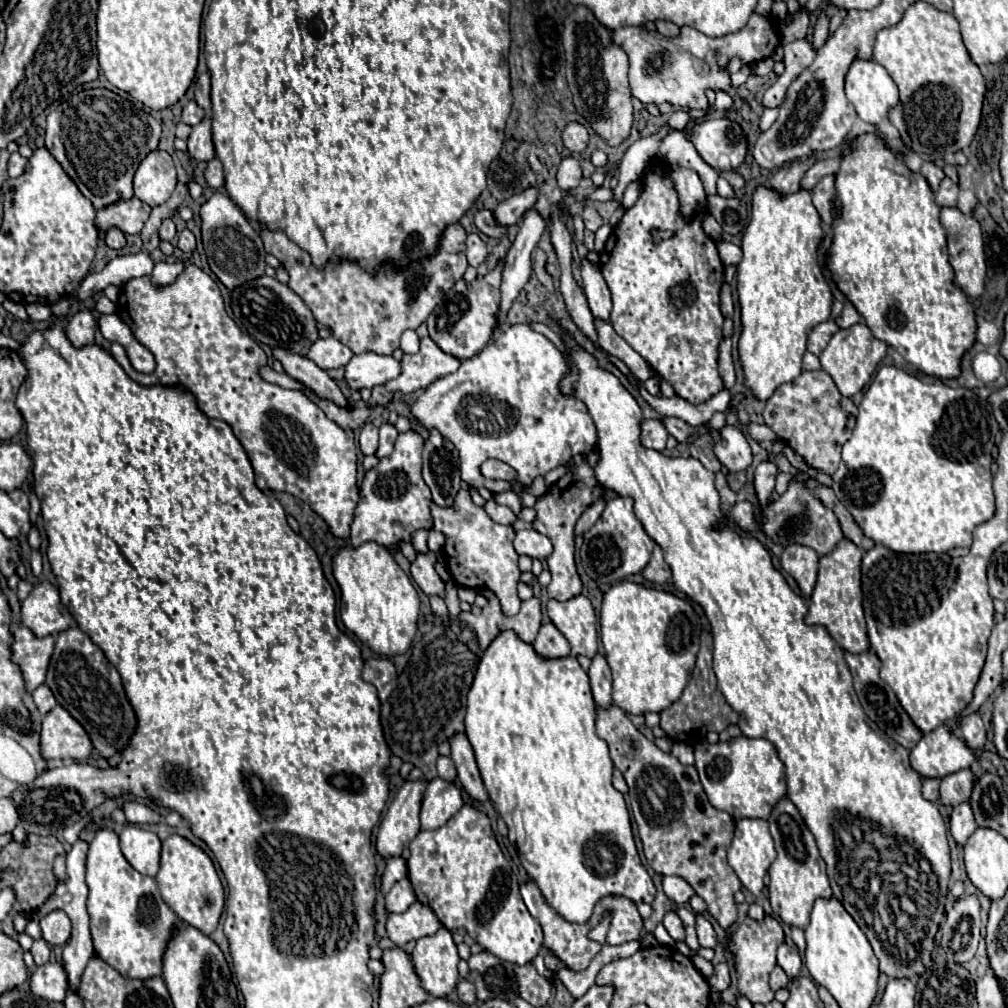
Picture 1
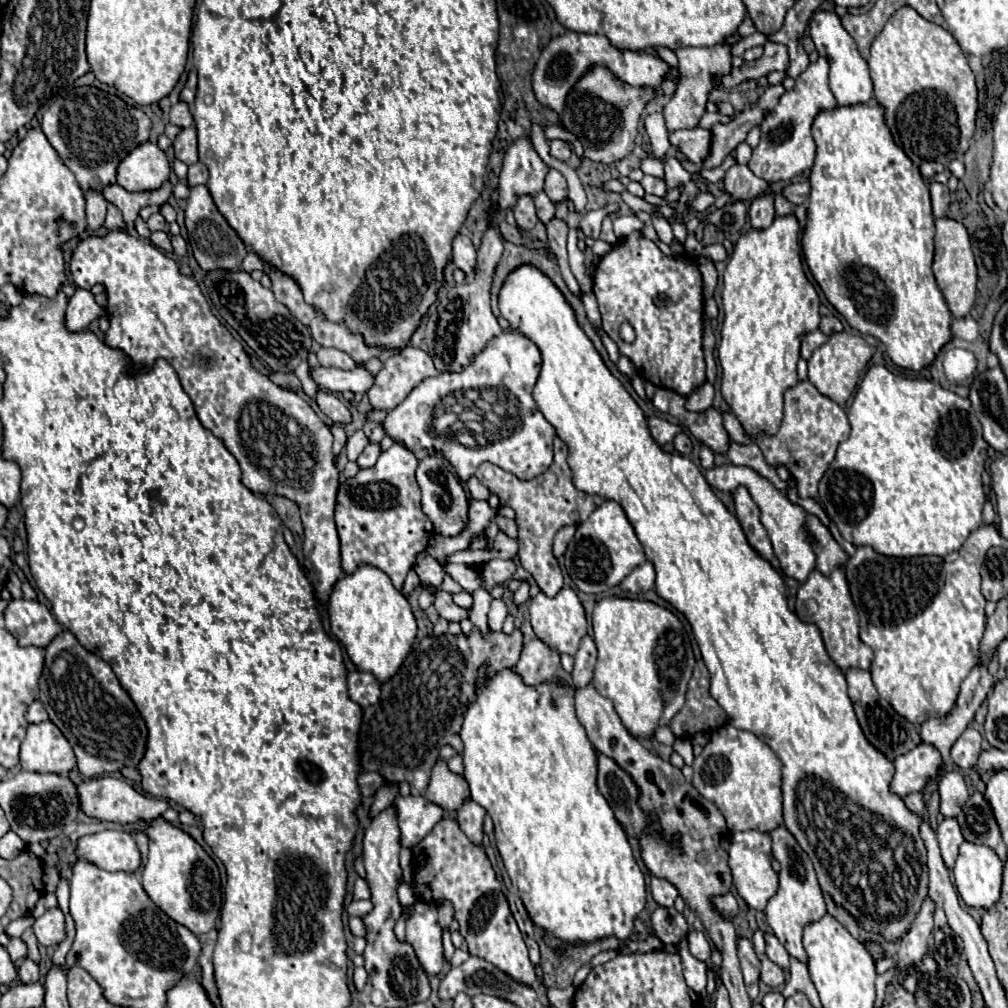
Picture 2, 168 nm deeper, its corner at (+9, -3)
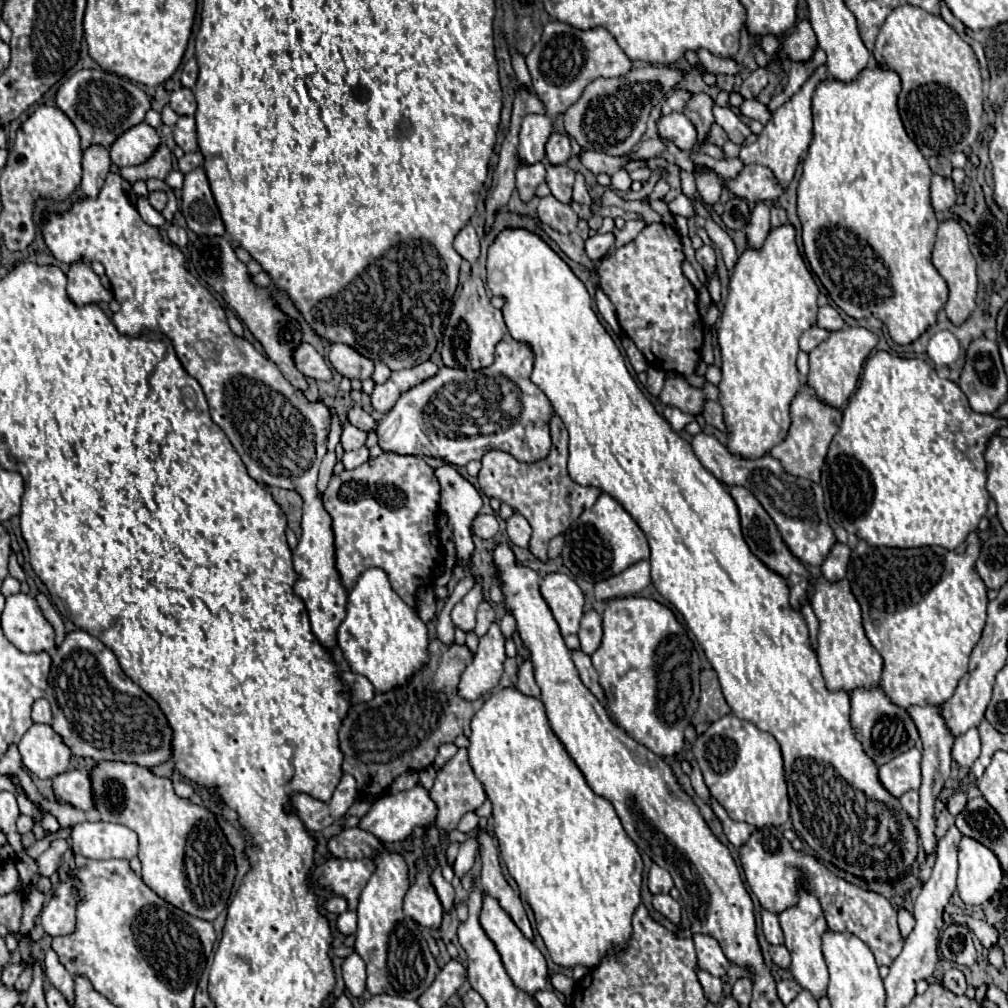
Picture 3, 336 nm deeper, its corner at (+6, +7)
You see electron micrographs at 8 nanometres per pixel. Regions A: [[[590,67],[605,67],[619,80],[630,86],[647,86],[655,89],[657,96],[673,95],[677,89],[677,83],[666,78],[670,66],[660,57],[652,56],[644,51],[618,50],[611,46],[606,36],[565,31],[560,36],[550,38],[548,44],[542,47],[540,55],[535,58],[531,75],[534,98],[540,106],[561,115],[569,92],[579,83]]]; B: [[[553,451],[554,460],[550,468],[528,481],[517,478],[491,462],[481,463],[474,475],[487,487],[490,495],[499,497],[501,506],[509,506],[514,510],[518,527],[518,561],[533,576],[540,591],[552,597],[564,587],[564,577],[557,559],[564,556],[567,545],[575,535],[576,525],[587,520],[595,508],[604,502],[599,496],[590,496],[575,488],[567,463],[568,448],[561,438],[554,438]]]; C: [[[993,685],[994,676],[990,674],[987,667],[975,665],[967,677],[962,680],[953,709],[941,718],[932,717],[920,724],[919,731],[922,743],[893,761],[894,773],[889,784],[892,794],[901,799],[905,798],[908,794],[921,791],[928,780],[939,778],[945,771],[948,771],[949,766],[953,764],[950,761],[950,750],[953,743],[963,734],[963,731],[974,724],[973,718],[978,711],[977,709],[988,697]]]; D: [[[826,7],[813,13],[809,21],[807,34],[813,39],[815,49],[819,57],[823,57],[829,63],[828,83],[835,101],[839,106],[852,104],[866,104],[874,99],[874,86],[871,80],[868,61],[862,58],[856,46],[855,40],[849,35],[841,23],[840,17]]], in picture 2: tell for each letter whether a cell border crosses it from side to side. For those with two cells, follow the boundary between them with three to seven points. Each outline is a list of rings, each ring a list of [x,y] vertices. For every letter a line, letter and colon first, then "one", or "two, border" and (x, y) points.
A: one
B: two, border (575, 526), (561, 527), (556, 532), (551, 546), (552, 554), (556, 559)
C: two, border (922, 743), (930, 744), (938, 752), (941, 760), (939, 766), (940, 775)
D: one

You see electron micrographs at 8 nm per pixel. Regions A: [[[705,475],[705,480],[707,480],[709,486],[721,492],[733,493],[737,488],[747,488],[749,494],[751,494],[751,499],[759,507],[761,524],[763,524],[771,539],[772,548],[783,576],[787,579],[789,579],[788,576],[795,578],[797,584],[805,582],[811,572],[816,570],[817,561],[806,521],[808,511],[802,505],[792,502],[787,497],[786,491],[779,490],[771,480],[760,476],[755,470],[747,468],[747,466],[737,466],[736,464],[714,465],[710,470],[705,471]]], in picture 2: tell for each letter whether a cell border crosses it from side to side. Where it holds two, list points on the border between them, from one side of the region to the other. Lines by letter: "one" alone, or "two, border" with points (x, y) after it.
A: one

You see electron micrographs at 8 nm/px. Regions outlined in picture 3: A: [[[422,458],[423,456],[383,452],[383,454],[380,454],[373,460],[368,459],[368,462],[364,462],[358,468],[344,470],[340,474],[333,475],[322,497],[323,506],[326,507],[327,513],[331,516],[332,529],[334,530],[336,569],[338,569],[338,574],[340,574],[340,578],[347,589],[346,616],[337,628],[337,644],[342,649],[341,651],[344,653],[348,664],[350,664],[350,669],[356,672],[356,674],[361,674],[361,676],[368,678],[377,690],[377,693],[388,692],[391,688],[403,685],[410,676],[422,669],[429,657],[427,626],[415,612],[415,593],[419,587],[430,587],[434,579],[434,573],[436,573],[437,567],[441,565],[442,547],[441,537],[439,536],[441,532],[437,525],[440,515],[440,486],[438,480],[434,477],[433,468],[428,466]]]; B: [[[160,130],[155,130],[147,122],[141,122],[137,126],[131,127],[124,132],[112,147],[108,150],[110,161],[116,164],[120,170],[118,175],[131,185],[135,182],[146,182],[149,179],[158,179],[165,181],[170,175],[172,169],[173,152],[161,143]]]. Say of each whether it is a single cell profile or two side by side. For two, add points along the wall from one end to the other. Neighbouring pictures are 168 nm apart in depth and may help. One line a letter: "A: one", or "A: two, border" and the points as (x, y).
A: two, border (347, 591), (368, 567), (377, 566), (385, 572), (391, 587), (414, 609)
B: two, border (161, 143), (153, 154), (142, 163), (120, 168)

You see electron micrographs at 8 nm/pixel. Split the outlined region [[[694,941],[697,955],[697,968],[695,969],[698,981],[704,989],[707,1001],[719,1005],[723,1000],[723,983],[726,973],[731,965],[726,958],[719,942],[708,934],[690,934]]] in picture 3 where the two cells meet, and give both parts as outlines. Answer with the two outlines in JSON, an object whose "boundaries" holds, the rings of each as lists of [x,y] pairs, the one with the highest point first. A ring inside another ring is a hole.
{"boundaries":[[[[693,933],[690,934],[690,937],[695,945],[697,967],[706,970],[712,976],[724,979],[731,963],[726,958],[719,942],[712,936],[708,936],[708,934]]],[[[697,967],[695,969],[698,981],[704,989],[704,994],[707,998],[707,1001],[712,1002],[712,1004],[719,1005],[723,1000],[723,983],[724,979],[720,979],[717,976],[712,976],[706,970]]]]}

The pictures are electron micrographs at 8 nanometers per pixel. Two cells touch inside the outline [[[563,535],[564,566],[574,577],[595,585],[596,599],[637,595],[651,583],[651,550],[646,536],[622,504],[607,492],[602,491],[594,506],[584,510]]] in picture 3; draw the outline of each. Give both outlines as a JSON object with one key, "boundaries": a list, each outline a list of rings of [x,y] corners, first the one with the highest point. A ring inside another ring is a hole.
{"boundaries":[[[[603,491],[594,506],[584,510],[571,526],[564,531],[563,535],[565,544],[561,553],[561,559],[564,562],[564,566],[574,577],[586,580],[586,582],[590,582],[593,585],[611,578],[611,576],[616,576],[635,562],[649,559],[649,556],[651,556],[648,541],[640,526],[636,524],[634,518],[628,514],[618,500]]],[[[649,559],[635,562],[616,576],[598,582],[593,589],[595,598],[607,601],[611,598],[633,596],[642,592],[651,583]]]]}

